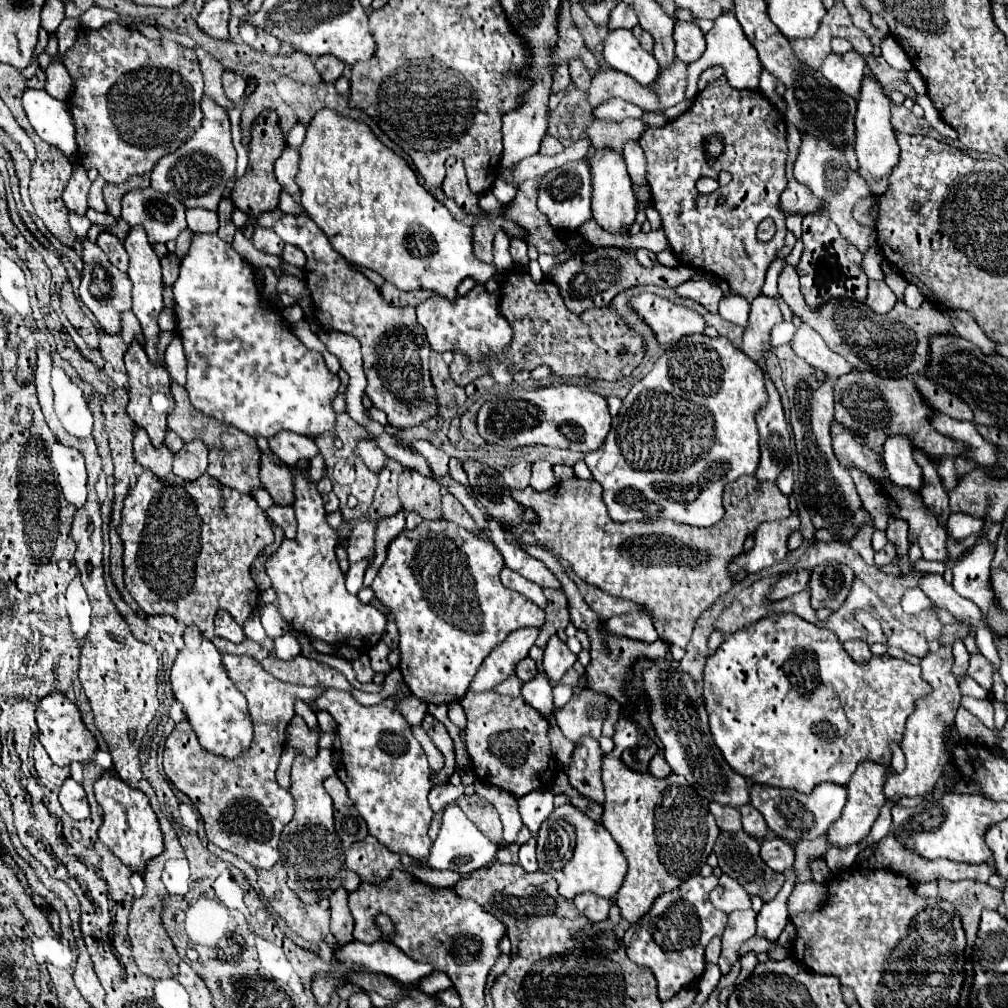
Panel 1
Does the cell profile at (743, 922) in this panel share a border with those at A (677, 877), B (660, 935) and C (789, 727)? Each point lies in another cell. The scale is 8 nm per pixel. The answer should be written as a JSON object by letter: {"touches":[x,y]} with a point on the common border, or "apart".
{"A":"apart","B":{"touches":[725,926]},"C":"apart"}

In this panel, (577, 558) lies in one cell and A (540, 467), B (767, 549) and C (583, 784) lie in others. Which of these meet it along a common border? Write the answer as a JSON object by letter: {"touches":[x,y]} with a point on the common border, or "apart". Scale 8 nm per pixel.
{"A":{"touches":[542,491]},"B":{"touches":[771,520]},"C":"apart"}

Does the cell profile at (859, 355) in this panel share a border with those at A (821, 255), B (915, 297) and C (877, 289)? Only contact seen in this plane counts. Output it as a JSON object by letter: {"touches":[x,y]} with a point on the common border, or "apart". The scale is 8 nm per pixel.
{"A":{"touches":[825,302]},"B":{"touches":[912,307]},"C":{"touches":[876,311]}}

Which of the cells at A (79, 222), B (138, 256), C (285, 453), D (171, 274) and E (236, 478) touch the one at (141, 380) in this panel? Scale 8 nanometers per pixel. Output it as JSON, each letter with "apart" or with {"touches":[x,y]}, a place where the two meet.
{"A":"apart","B":{"touches":[148,357]},"C":"apart","D":"apart","E":{"touches":[172,404]}}

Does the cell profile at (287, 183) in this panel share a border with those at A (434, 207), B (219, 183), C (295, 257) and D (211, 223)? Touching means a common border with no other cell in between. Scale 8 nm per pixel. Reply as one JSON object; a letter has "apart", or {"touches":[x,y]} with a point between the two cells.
{"A":{"touches":[296,173]},"B":"apart","C":"apart","D":"apart"}

